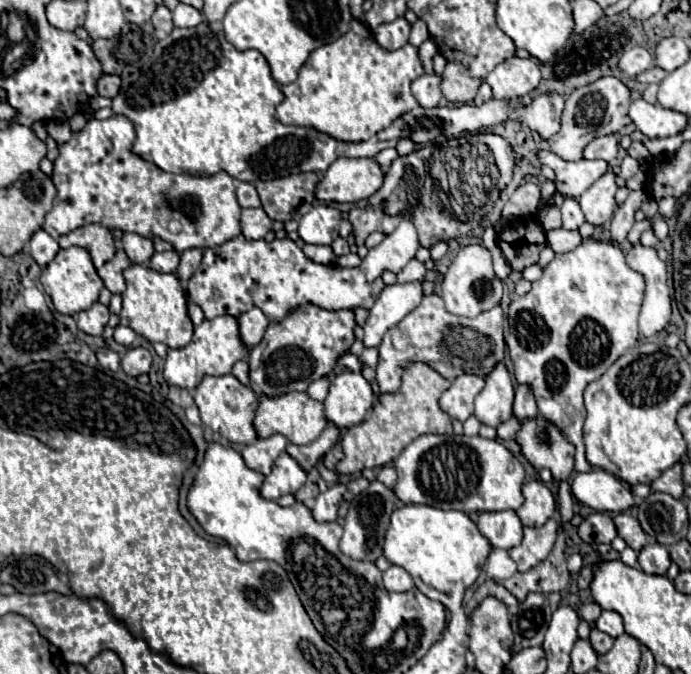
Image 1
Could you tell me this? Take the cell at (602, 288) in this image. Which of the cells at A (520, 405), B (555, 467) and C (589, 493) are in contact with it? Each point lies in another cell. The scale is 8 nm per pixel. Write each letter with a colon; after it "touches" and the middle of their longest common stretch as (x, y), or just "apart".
A: touches (533, 396)
B: touches (564, 436)
C: touches (585, 471)

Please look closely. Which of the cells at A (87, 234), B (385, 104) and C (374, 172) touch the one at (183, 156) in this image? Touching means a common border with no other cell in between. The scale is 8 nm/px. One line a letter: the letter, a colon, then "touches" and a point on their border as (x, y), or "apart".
A: apart
B: touches (328, 134)
C: touches (345, 157)

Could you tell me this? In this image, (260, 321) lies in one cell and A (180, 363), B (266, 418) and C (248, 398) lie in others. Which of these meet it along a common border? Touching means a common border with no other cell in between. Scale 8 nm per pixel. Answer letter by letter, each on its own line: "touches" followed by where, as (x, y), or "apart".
A: touches (240, 335)
B: apart
C: apart

